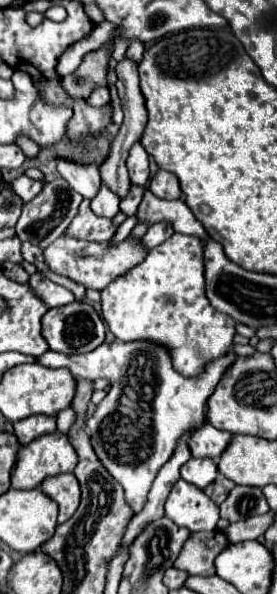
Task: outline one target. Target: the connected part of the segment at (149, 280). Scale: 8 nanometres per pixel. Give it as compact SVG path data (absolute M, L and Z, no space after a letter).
M174 233L162 245L154 247L154 251L150 251L142 263L128 269L124 275L114 279L106 289L102 289L100 295L102 295L102 305L104 305L102 317L110 325L110 331L114 333L116 339L150 341L150 343L162 345L164 349L168 349L174 369L184 377L198 377L210 361L216 361L218 357L226 355L232 345L232 337L236 333L234 331L236 321L229 315L210 307L204 295L202 241L192 235Z

